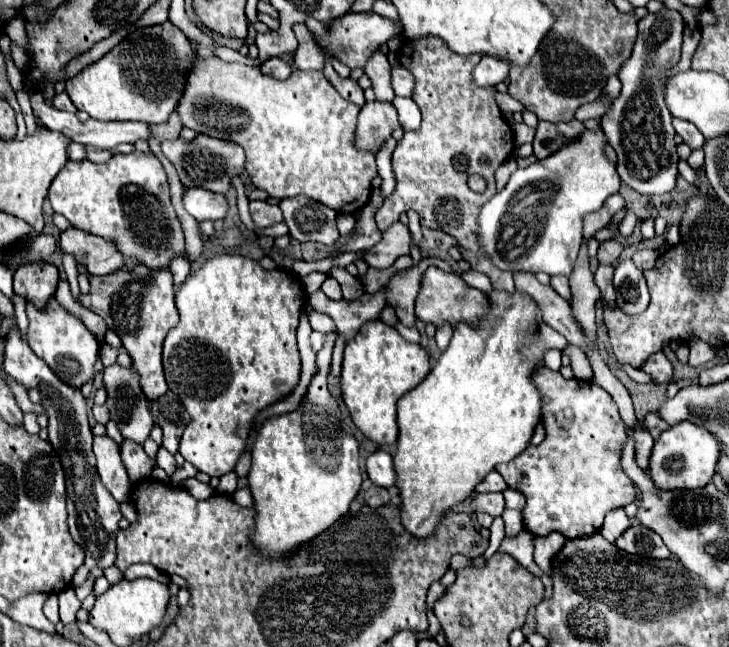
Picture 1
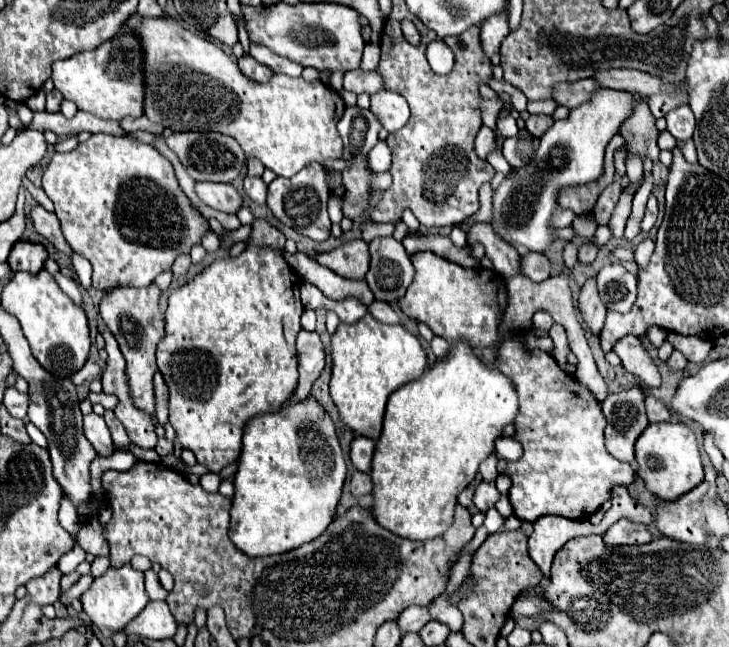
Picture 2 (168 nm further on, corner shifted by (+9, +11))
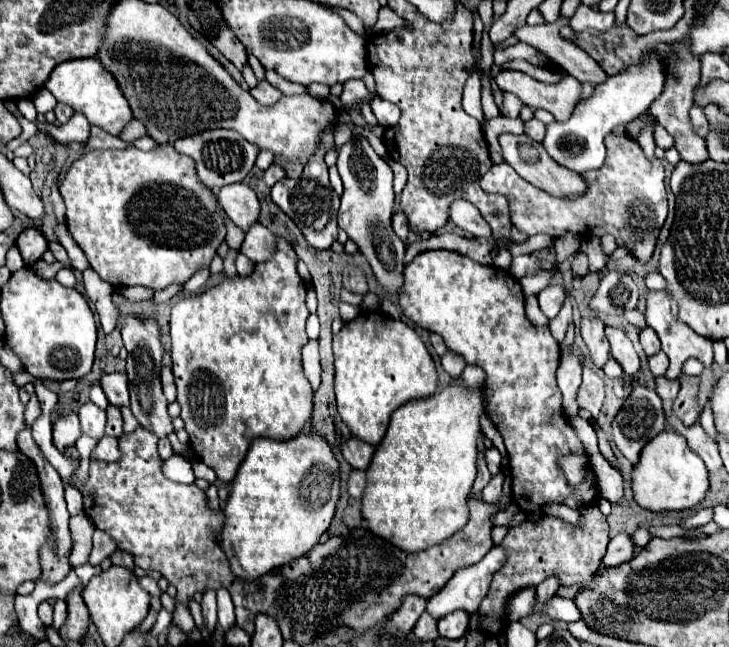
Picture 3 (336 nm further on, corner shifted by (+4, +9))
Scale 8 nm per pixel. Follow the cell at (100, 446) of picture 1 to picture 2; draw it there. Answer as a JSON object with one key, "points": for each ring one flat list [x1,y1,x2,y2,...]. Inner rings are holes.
{"points":[[90,413,90,415,84,415,84,435,86,439,92,443,92,447,102,455,102,457,108,457,112,455,112,439,110,439,110,433,108,433,108,427,104,423,104,417,96,415,96,413]]}

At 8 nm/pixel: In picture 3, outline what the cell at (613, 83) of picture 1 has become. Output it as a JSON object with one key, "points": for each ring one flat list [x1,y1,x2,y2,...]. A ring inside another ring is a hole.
{"points":[[499,71,495,75,495,85,503,93,517,95,525,105,547,109,555,115,557,121,567,121,571,117,571,111,575,103,581,99,583,85,571,77,565,75,559,83,541,83,521,71]]}

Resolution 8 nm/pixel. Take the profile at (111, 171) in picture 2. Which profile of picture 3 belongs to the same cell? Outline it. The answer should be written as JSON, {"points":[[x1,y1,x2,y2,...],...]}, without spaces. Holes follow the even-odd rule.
{"points":[[159,145,153,151,139,151,137,147,133,147,133,149,105,149,105,151,103,149,93,149,93,151,87,151,85,155,81,155,79,159,73,161,73,165,69,167,59,191,61,191,61,197,67,205,67,229,69,229,71,237,83,249,83,253,87,255,89,265,99,273,99,277,103,281,115,285,115,287,143,285,143,287,151,287,153,291,159,291,159,289,165,289,171,283,185,283,185,281,189,281,189,277,197,269,211,263,213,255,217,253,217,247,225,239,225,223,223,223,223,217,217,211,217,201,215,201,213,191,197,179,193,159,185,157,185,155,179,155,173,149,173,145]]}

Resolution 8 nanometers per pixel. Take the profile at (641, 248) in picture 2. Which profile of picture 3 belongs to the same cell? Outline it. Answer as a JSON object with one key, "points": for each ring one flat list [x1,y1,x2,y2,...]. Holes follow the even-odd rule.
{"points":[[658,272,648,273,645,277,645,283,647,288,651,291,658,291,666,287,665,279]]}

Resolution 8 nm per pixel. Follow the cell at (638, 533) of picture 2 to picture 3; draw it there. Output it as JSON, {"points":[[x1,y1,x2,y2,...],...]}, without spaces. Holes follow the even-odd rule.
{"points":[[619,531,615,537,611,537,611,541,607,545,603,565,605,567,615,567,615,565,631,559,633,553,635,553,635,543,633,543,631,535,625,533,625,531]]}

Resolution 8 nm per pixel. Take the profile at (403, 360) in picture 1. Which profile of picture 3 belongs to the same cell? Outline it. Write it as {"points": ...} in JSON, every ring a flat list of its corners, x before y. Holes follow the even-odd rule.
{"points":[[363,311,357,319,343,325,343,329,333,335,333,355,335,355,335,397,337,409,343,421,349,425,351,433,371,445,379,445,385,435,391,413,411,401,431,395,437,389,437,371,433,359,419,339,419,335,403,321,395,321,379,311]]}

